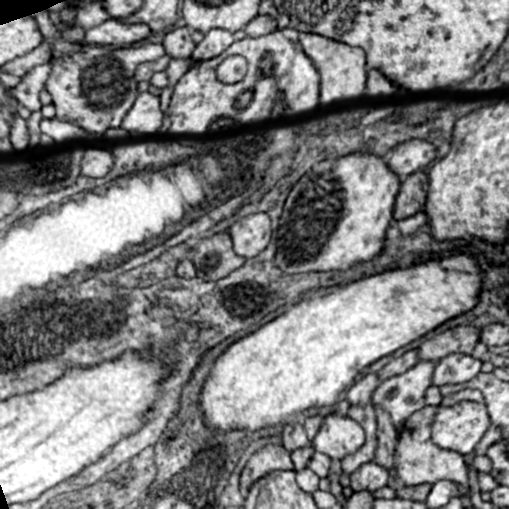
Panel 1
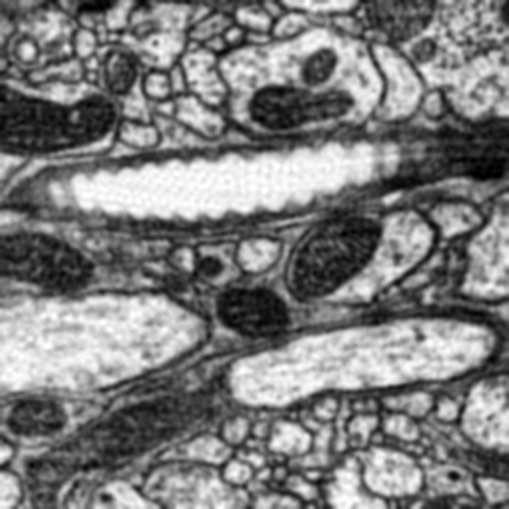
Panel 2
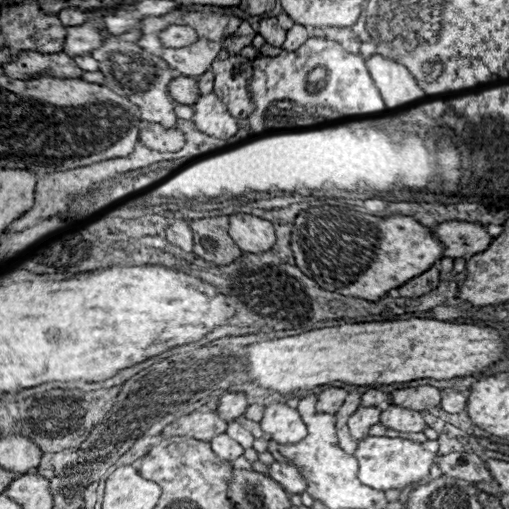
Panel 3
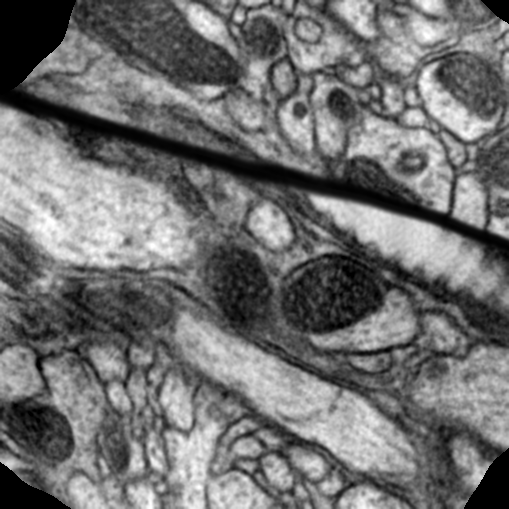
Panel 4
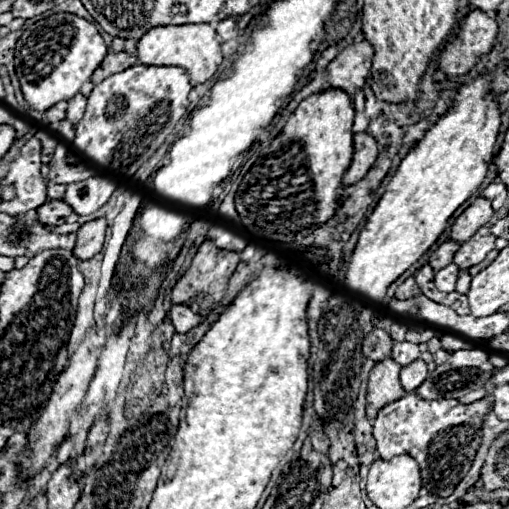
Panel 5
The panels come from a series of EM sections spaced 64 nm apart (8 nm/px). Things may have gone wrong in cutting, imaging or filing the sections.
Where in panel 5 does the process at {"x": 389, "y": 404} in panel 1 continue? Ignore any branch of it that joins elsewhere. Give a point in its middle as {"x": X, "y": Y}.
{"x": 446, "y": 278}

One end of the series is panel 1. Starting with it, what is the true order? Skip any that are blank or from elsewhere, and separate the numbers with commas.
1, 2, 3, 4, 5

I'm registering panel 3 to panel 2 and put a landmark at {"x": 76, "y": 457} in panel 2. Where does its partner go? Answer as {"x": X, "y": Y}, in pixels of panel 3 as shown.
{"x": 92, "y": 456}

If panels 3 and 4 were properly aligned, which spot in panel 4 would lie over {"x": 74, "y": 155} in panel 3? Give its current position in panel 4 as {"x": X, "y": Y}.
{"x": 154, "y": 64}

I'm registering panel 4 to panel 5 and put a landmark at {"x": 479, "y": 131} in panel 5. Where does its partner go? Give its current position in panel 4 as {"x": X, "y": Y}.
{"x": 396, "y": 466}

